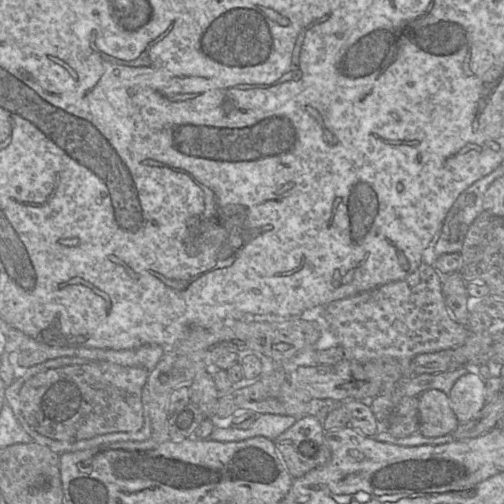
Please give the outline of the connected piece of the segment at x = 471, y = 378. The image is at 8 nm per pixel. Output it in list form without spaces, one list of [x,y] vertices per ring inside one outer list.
[[[467,372],[457,379],[448,394],[459,424],[476,418],[485,405],[485,380],[476,372]]]

